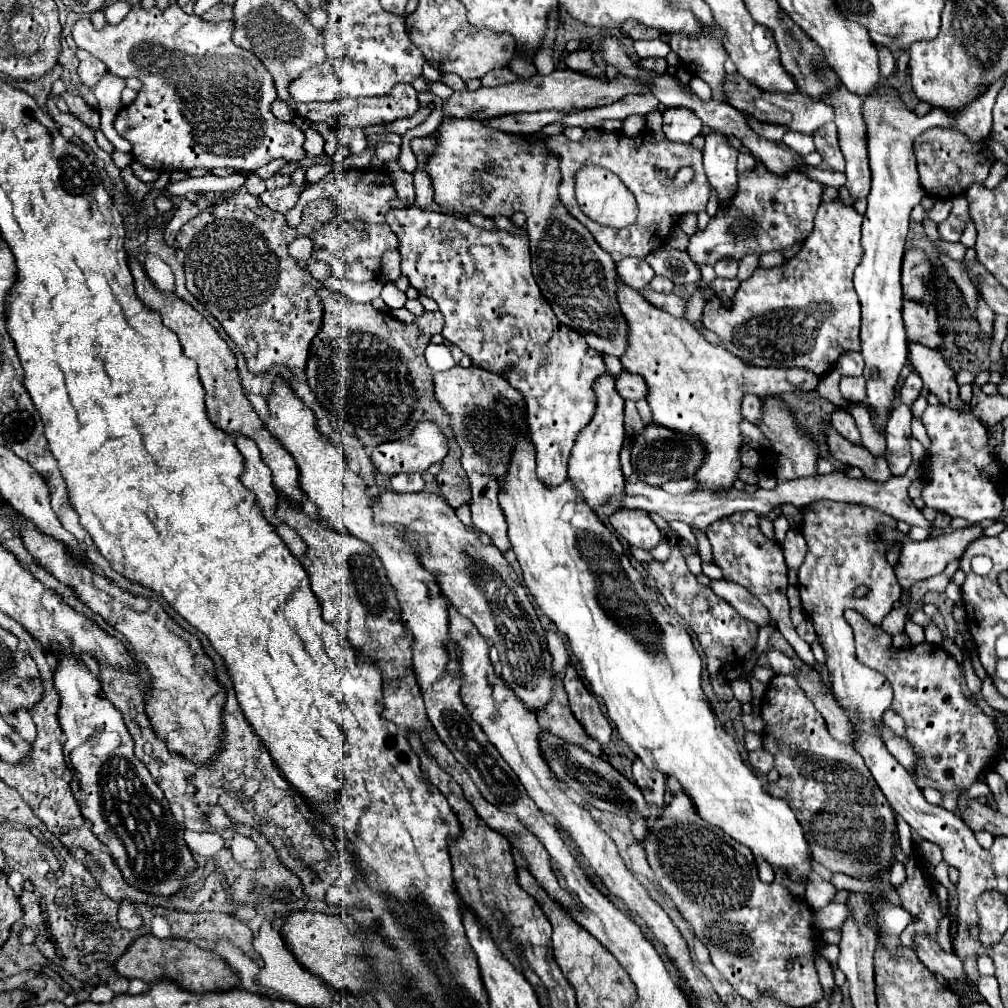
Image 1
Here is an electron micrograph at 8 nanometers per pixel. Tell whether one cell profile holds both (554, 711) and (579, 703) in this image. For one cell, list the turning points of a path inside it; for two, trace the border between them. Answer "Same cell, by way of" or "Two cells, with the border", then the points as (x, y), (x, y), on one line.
Two cells, with the border (561, 676), (572, 713), (580, 722), (580, 725), (584, 727), (586, 733), (603, 747)

